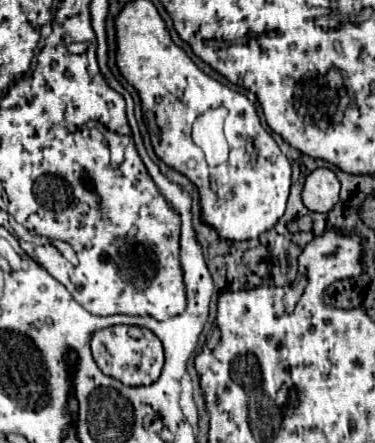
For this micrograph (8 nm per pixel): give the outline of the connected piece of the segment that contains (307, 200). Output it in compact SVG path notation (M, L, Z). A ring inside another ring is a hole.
M317 168L305 178L303 204L311 212L329 212L339 200L339 180L329 168Z

